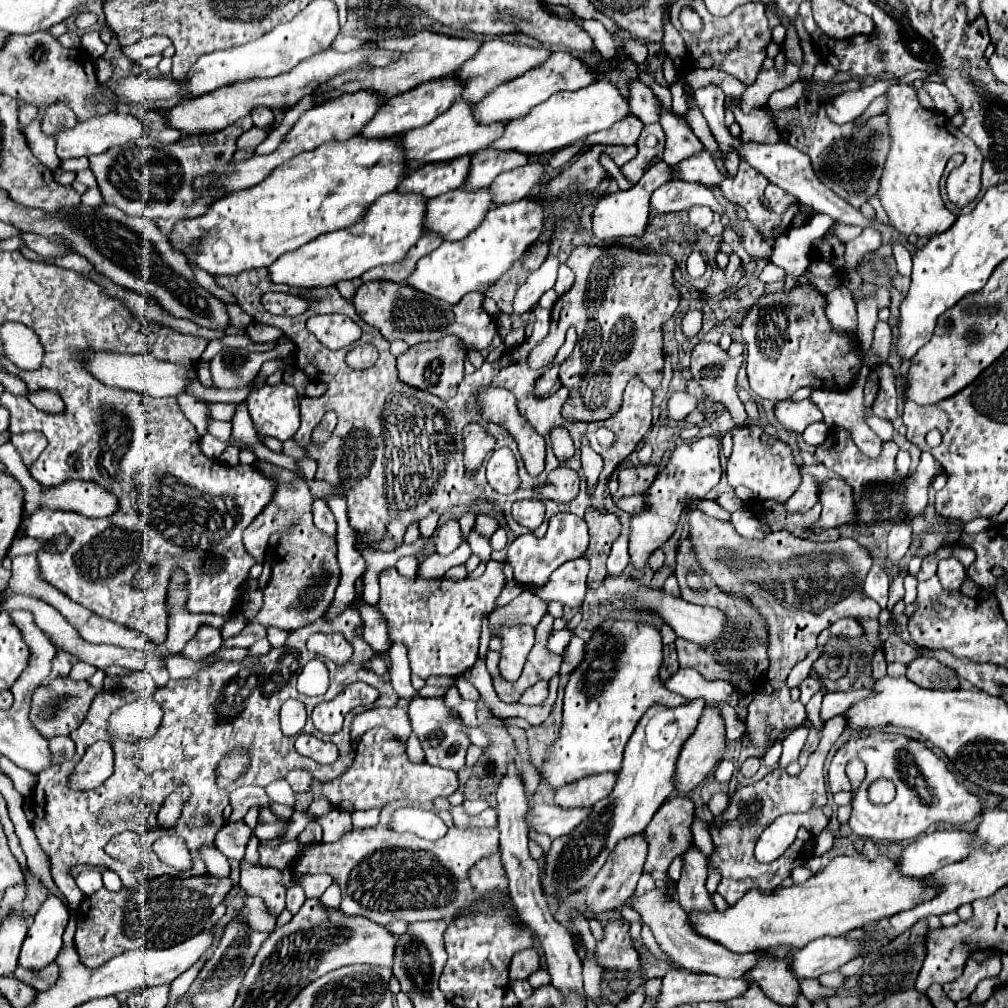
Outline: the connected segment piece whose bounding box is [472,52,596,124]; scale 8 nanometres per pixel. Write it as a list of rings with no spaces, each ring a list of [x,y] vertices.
[[[552,52],[542,64],[536,68],[526,70],[524,74],[516,76],[510,82],[504,82],[496,86],[490,94],[482,98],[482,102],[474,104],[474,120],[482,124],[492,124],[492,122],[508,122],[510,118],[518,118],[518,114],[526,114],[530,106],[538,106],[538,102],[546,102],[554,92],[560,90],[578,90],[582,86],[588,86],[590,82],[596,80],[596,74],[588,70],[578,58],[570,56],[568,52]]]

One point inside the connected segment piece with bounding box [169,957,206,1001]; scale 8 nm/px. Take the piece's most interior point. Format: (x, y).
(180, 985)

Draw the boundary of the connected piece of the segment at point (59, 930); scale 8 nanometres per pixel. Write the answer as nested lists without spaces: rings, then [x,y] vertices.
[[[48,896],[28,928],[20,952],[20,966],[42,970],[52,964],[62,948],[62,934],[68,922],[68,908],[60,898]]]

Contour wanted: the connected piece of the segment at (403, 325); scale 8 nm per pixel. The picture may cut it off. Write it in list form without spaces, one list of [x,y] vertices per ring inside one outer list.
[[[368,282],[362,284],[354,296],[354,308],[358,316],[380,330],[380,334],[388,340],[404,340],[410,346],[422,342],[436,342],[444,336],[458,336],[466,350],[484,350],[490,346],[496,334],[496,322],[490,314],[482,310],[484,294],[470,292],[458,304],[438,302],[426,294],[418,294],[418,290],[410,290],[406,284],[392,282]]]

